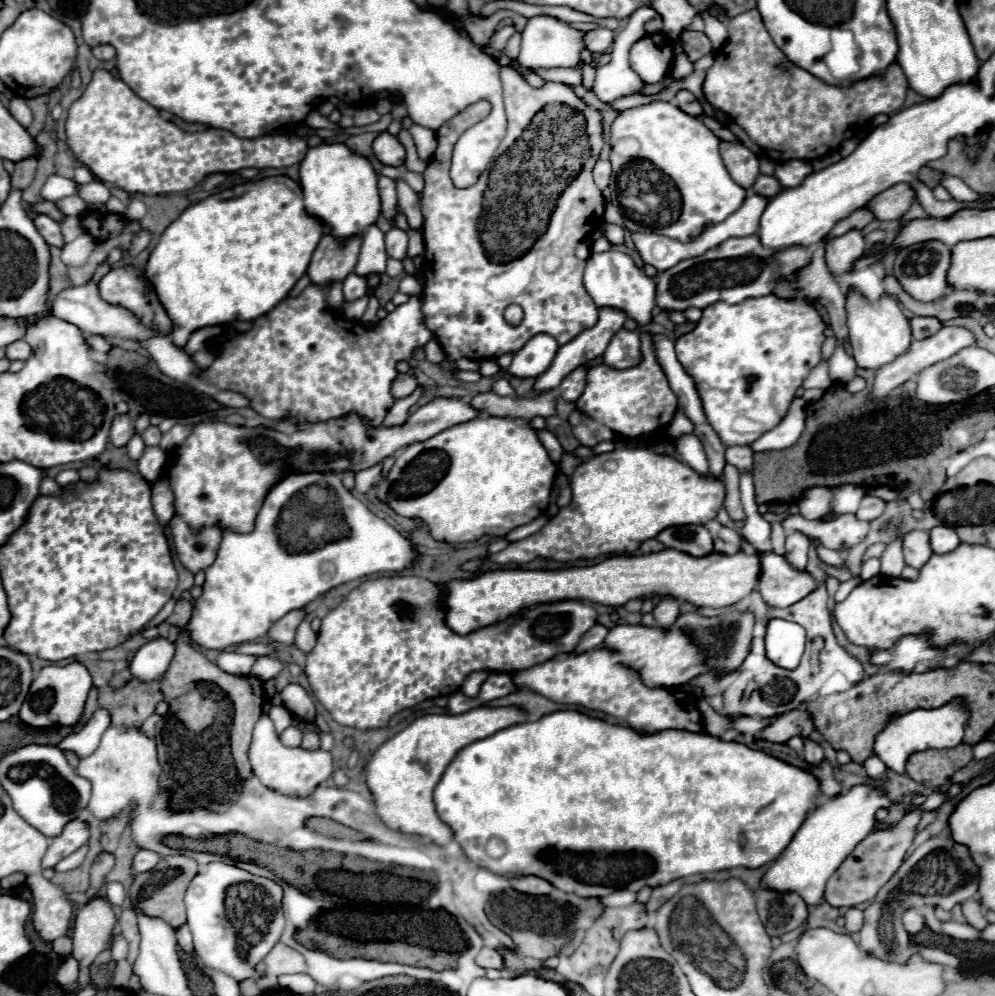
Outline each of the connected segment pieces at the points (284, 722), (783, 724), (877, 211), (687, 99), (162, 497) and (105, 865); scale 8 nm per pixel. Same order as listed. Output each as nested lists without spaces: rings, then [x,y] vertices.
[[[272,706],[270,712],[268,712],[268,716],[270,716],[270,720],[274,722],[278,734],[284,732],[284,730],[292,724],[292,714],[290,714],[284,706]]]
[[[794,710],[794,712],[786,712],[782,714],[774,724],[770,724],[762,734],[766,740],[770,742],[778,742],[778,744],[786,744],[790,738],[794,736],[802,736],[808,738],[810,732],[814,730],[814,724],[810,720],[810,716],[804,710]]]
[[[894,184],[888,190],[874,196],[866,208],[874,212],[876,220],[898,220],[912,204],[916,192],[910,184]]]
[[[680,90],[680,92],[676,94],[676,104],[678,104],[680,110],[684,110],[684,112],[690,114],[690,116],[702,116],[702,106],[700,106],[700,102],[698,102],[696,96],[694,96],[692,92],[688,92],[688,90]]]
[[[158,478],[152,484],[152,504],[154,504],[154,514],[158,524],[166,526],[174,516],[174,496],[166,478]]]
[[[100,854],[96,858],[96,862],[92,864],[92,868],[90,868],[90,890],[96,888],[94,896],[96,896],[98,888],[104,884],[106,874],[112,870],[112,866],[114,866],[114,856],[112,854]]]

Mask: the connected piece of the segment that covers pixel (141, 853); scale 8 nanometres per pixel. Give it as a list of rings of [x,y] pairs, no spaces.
[[[138,850],[134,860],[132,860],[132,872],[134,874],[140,874],[140,872],[148,872],[152,870],[158,862],[160,862],[162,856],[158,856],[156,852],[150,852],[150,850]]]

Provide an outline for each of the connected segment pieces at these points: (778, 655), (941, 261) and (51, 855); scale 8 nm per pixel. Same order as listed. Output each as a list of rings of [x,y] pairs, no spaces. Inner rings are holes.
[[[778,618],[770,620],[766,628],[766,654],[776,666],[794,670],[800,664],[804,642],[806,632],[802,626]]]
[[[928,240],[922,244],[906,246],[898,252],[894,260],[894,276],[912,298],[920,302],[932,302],[952,290],[946,282],[948,266],[950,266],[950,248],[938,240]]]
[[[72,820],[70,824],[66,824],[62,834],[58,834],[50,840],[48,852],[42,858],[42,866],[52,868],[54,864],[58,864],[62,858],[70,856],[74,850],[78,850],[86,842],[88,842],[88,824],[80,822],[80,820]]]

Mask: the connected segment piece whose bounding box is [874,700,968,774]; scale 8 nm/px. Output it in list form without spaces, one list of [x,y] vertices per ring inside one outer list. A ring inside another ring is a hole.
[[[952,700],[950,704],[936,708],[936,710],[912,710],[904,716],[900,716],[889,722],[876,738],[874,750],[876,756],[896,774],[906,774],[906,762],[908,756],[922,750],[942,750],[942,748],[954,748],[962,742],[964,736],[964,724],[968,720],[968,712],[960,706],[958,700]]]

